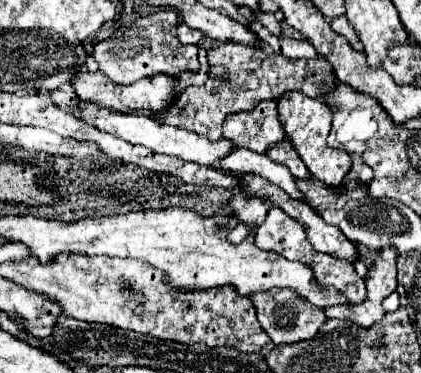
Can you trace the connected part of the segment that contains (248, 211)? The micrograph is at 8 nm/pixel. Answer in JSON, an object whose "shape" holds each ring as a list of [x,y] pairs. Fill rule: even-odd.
{"shape":[[[240,189],[236,193],[236,197],[232,197],[228,207],[242,221],[236,229],[228,231],[230,241],[238,243],[238,241],[242,241],[246,237],[246,233],[252,227],[260,227],[262,225],[262,221],[266,219],[266,213],[270,209],[270,203],[268,201],[254,201],[254,197],[246,197],[246,193],[242,193],[242,189]]]}

